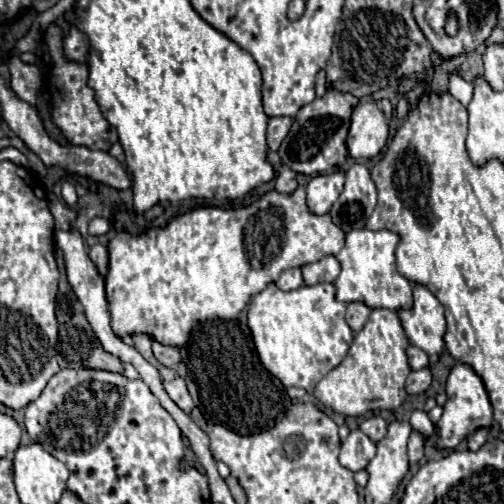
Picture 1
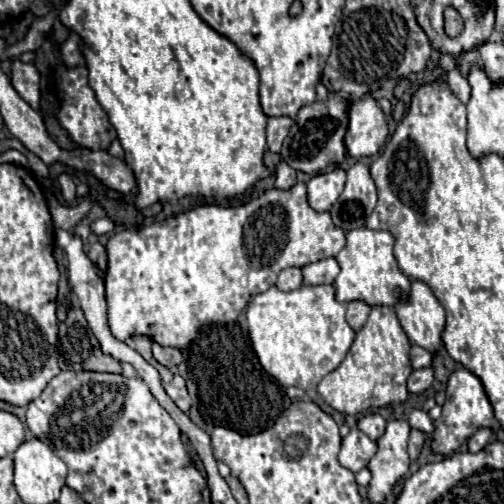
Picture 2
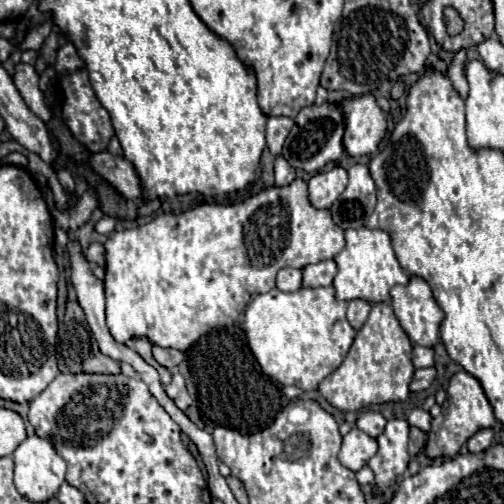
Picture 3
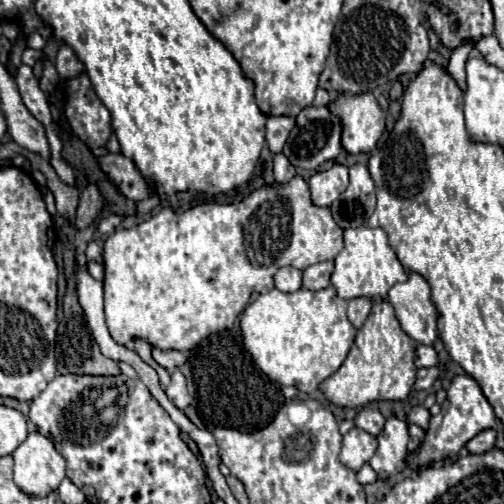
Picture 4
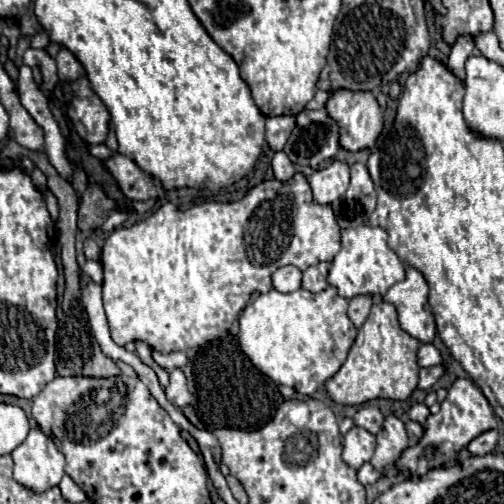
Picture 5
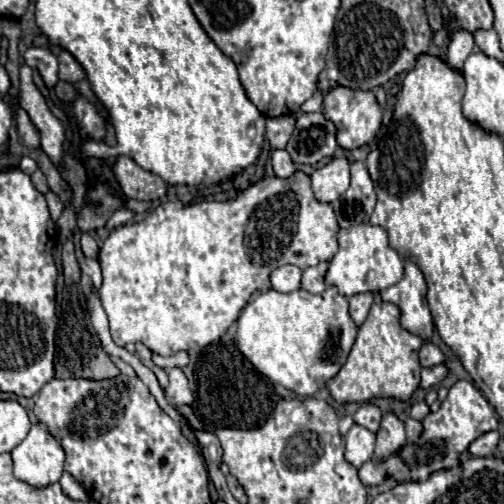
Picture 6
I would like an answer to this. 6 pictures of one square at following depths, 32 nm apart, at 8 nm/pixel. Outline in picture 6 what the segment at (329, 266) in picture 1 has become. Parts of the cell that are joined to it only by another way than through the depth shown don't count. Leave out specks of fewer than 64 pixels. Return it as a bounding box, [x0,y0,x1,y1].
[302,262,328,294]

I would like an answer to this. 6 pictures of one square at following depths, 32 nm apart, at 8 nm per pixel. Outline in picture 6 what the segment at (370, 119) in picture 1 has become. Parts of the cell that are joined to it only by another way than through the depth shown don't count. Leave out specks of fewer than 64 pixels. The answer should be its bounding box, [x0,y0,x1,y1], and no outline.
[324,86,382,150]

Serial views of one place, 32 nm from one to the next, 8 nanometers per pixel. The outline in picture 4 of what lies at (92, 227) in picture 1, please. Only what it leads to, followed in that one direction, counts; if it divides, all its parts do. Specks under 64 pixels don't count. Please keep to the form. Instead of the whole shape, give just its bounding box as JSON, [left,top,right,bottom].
[98,214,122,234]

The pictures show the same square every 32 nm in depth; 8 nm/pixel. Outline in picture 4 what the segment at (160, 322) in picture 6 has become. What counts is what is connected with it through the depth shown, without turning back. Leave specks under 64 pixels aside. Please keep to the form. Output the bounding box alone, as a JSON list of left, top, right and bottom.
[104,176,344,350]

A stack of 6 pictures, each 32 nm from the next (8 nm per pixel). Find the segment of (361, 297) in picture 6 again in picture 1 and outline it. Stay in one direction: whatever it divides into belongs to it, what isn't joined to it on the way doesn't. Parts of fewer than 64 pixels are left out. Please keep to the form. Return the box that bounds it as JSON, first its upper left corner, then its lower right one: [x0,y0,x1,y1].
[346,302,370,334]

